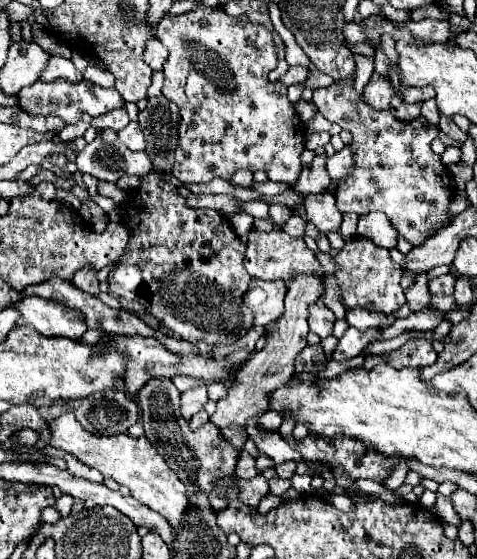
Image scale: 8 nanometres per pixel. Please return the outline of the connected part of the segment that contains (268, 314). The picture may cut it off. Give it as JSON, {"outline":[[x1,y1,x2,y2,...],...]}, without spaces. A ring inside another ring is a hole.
{"outline":[[255,278,249,284,249,292,245,294,245,304,253,310,255,324,267,326,267,324,279,320,285,310,285,306,283,306,285,294,287,294,287,288,285,288,283,280,267,282,267,280]]}

